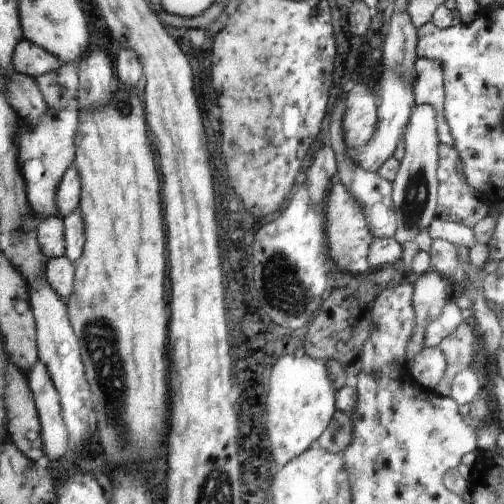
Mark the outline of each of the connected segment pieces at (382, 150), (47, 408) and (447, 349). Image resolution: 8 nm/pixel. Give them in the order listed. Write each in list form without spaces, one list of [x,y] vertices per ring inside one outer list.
[[[384,70],[378,86],[380,87],[379,105],[378,105],[378,122],[376,122],[376,132],[372,136],[372,140],[364,144],[358,150],[349,150],[348,156],[352,158],[352,162],[356,162],[357,166],[362,166],[364,170],[377,172],[388,158],[393,157],[398,142],[404,136],[404,130],[408,126],[412,110],[416,106],[416,98],[414,98],[414,82],[415,78],[404,80],[400,76],[398,70]]]
[[[40,361],[36,366],[25,372],[30,381],[35,406],[39,412],[39,422],[42,424],[44,452],[52,461],[60,459],[68,450],[68,430],[62,416],[62,406],[59,395],[46,366]]]
[[[463,323],[450,336],[444,338],[444,341],[437,347],[442,350],[447,365],[442,380],[436,386],[436,391],[439,394],[450,397],[452,380],[460,370],[471,366],[474,360],[474,352],[477,349],[474,343],[478,341],[473,324]]]

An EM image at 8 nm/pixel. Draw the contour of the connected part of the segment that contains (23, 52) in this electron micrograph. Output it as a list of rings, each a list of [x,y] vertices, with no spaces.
[[[26,38],[21,41],[12,58],[11,69],[32,77],[34,80],[52,70],[59,70],[64,63]]]

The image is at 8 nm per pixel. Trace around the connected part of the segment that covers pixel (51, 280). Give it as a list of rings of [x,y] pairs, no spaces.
[[[66,256],[48,259],[45,279],[64,302],[67,302],[74,292],[75,276],[76,266]]]

